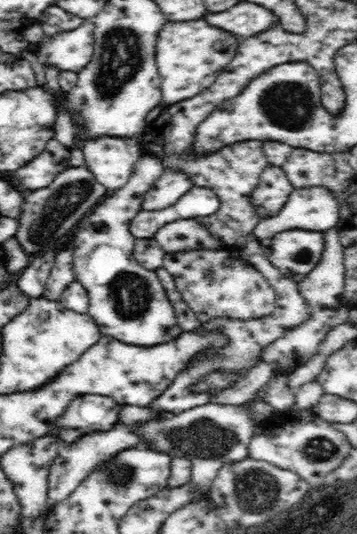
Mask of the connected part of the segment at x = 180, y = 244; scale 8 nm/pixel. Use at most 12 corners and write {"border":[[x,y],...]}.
{"border":[[175,220],[156,231],[165,253],[225,248],[196,220]]}

